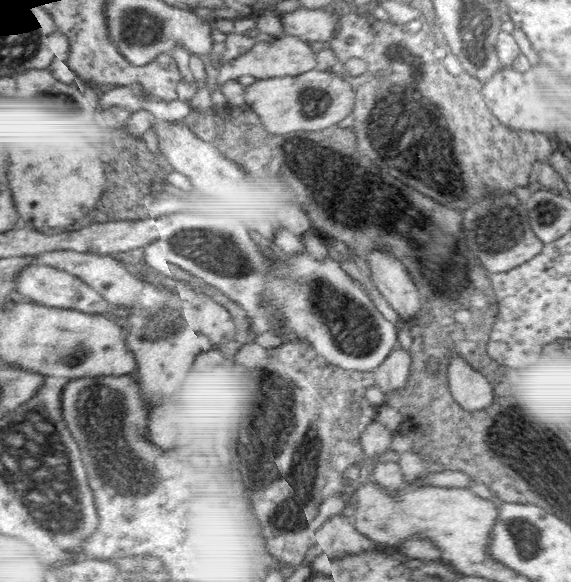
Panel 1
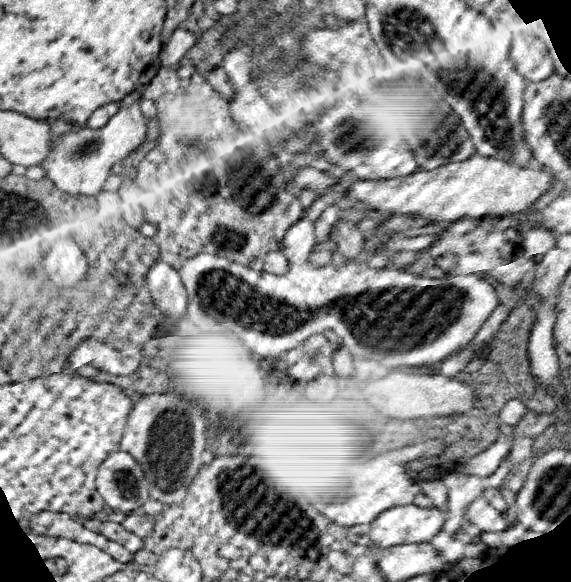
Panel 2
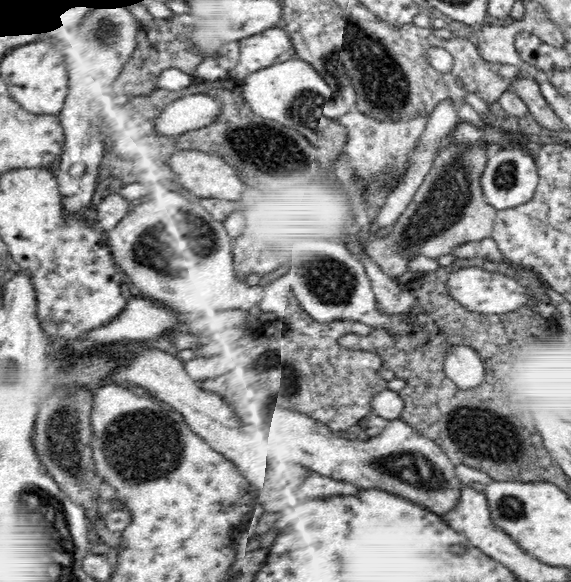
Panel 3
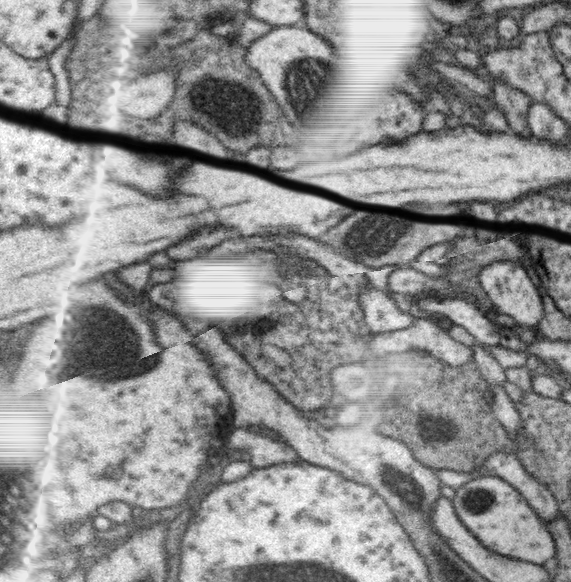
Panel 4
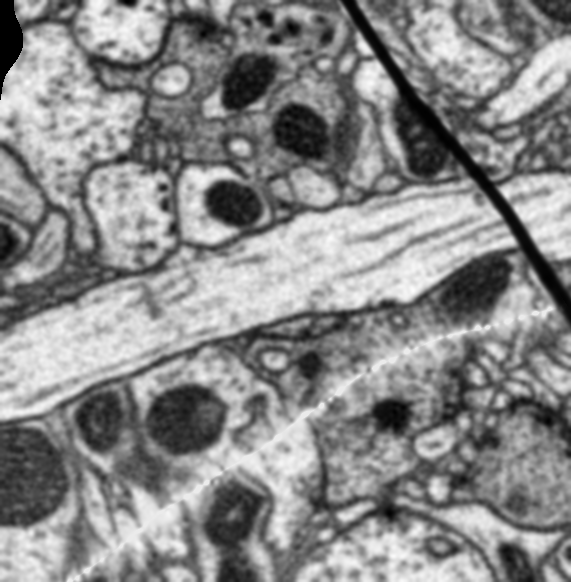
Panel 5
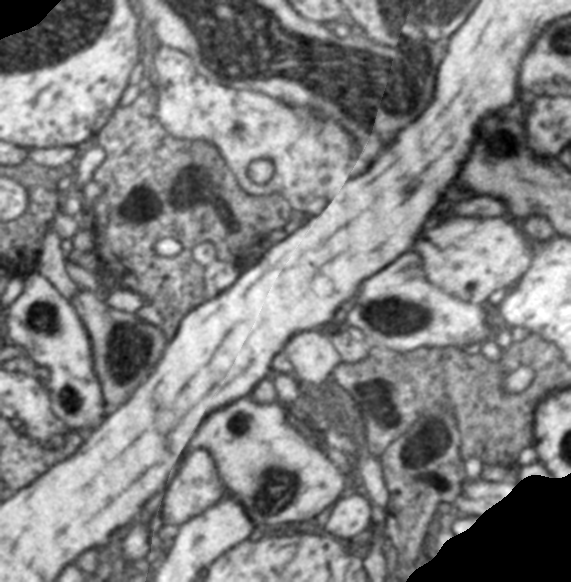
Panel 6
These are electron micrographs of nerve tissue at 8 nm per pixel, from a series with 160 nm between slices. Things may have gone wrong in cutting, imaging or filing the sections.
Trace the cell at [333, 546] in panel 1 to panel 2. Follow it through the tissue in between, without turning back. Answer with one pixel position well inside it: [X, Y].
[80, 160]

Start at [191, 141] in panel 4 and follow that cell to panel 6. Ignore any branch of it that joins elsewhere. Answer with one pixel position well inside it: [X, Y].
[310, 356]

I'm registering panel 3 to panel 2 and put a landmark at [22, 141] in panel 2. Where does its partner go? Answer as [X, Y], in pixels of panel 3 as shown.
[447, 500]

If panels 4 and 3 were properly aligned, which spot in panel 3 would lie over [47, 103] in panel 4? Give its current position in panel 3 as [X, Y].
[72, 157]

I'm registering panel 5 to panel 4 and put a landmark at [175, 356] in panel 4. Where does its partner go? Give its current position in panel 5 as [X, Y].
[243, 435]

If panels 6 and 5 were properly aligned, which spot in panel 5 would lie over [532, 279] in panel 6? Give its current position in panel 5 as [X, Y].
[106, 164]

